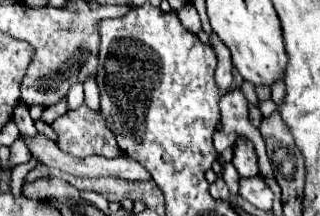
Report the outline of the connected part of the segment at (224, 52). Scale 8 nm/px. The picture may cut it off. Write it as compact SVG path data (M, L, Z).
M212 35L210 37L212 45L214 45L214 51L218 55L218 67L216 67L216 85L220 89L220 93L228 93L230 87L232 87L232 61L230 61L230 51L226 49L226 45L216 37Z

